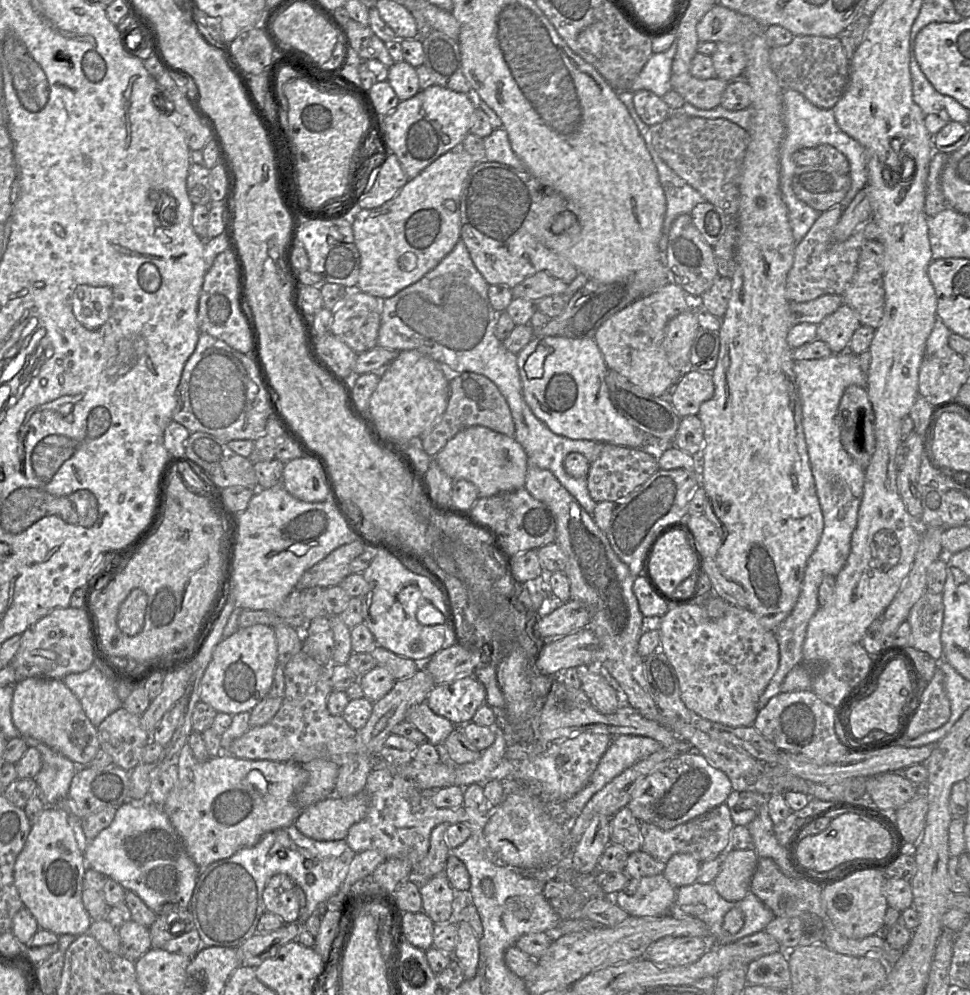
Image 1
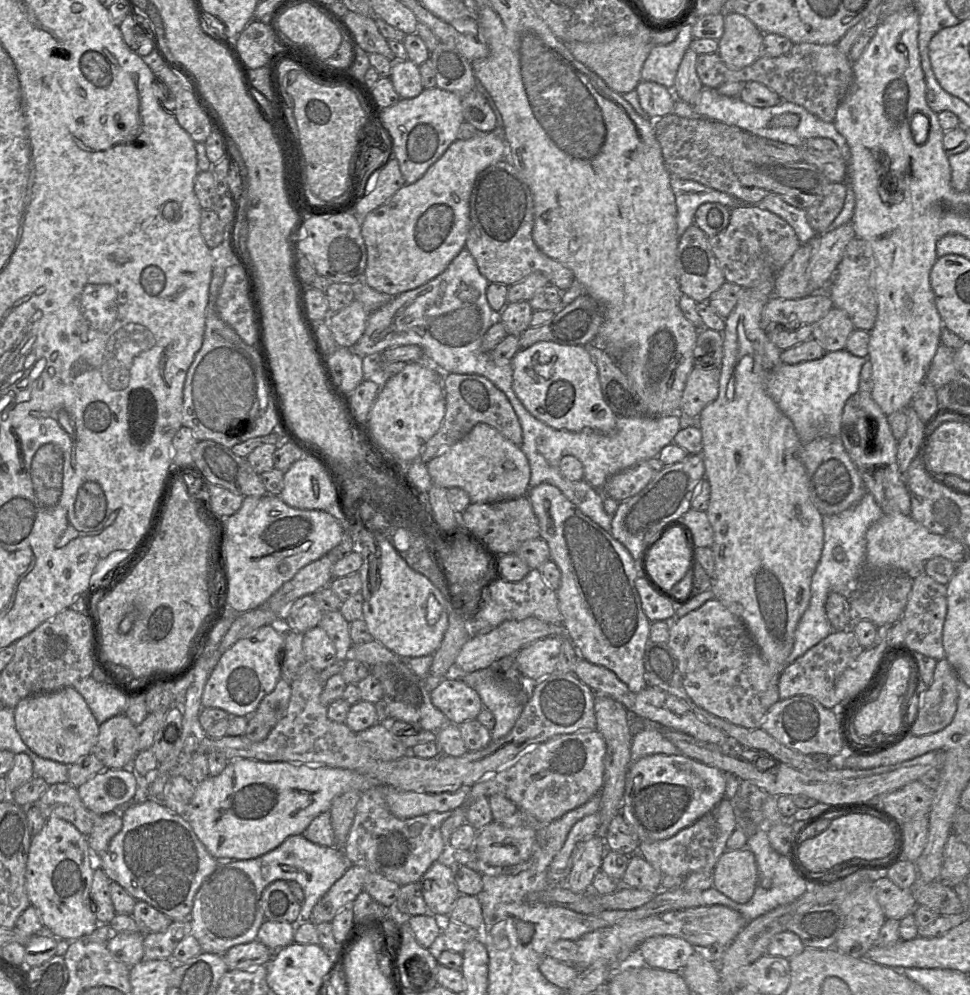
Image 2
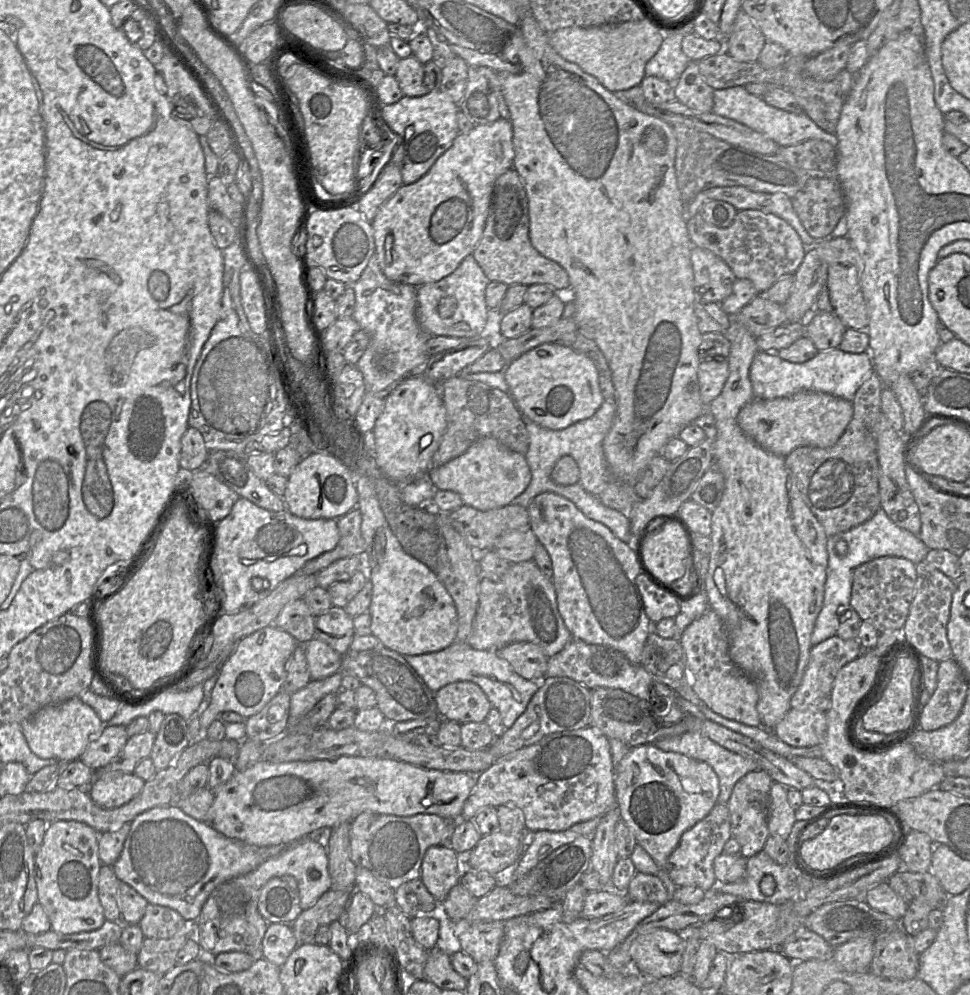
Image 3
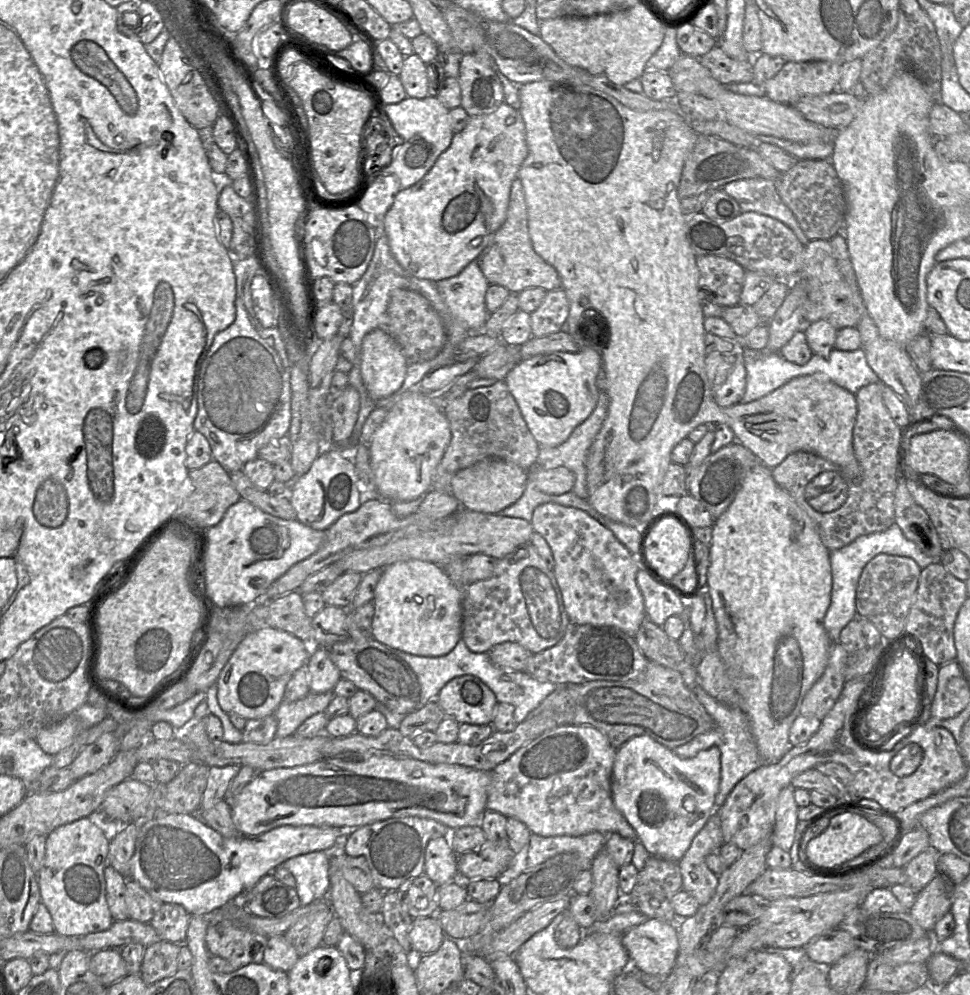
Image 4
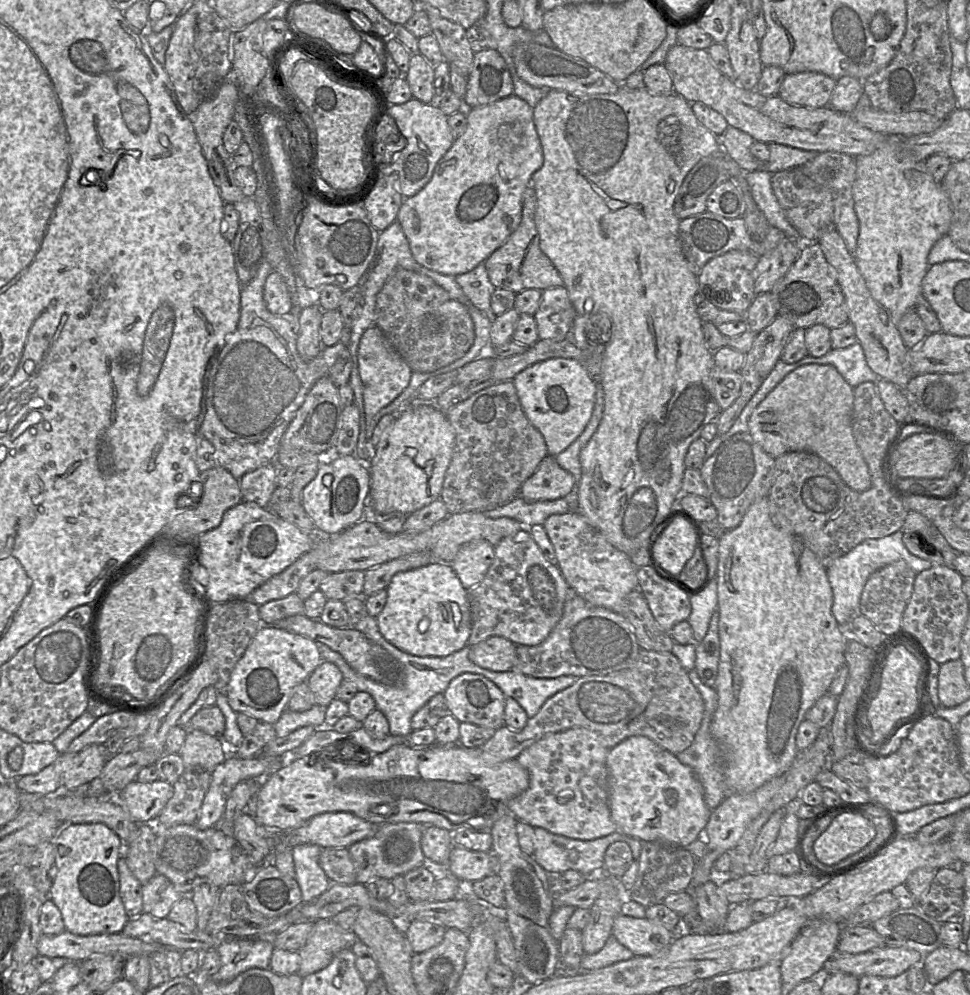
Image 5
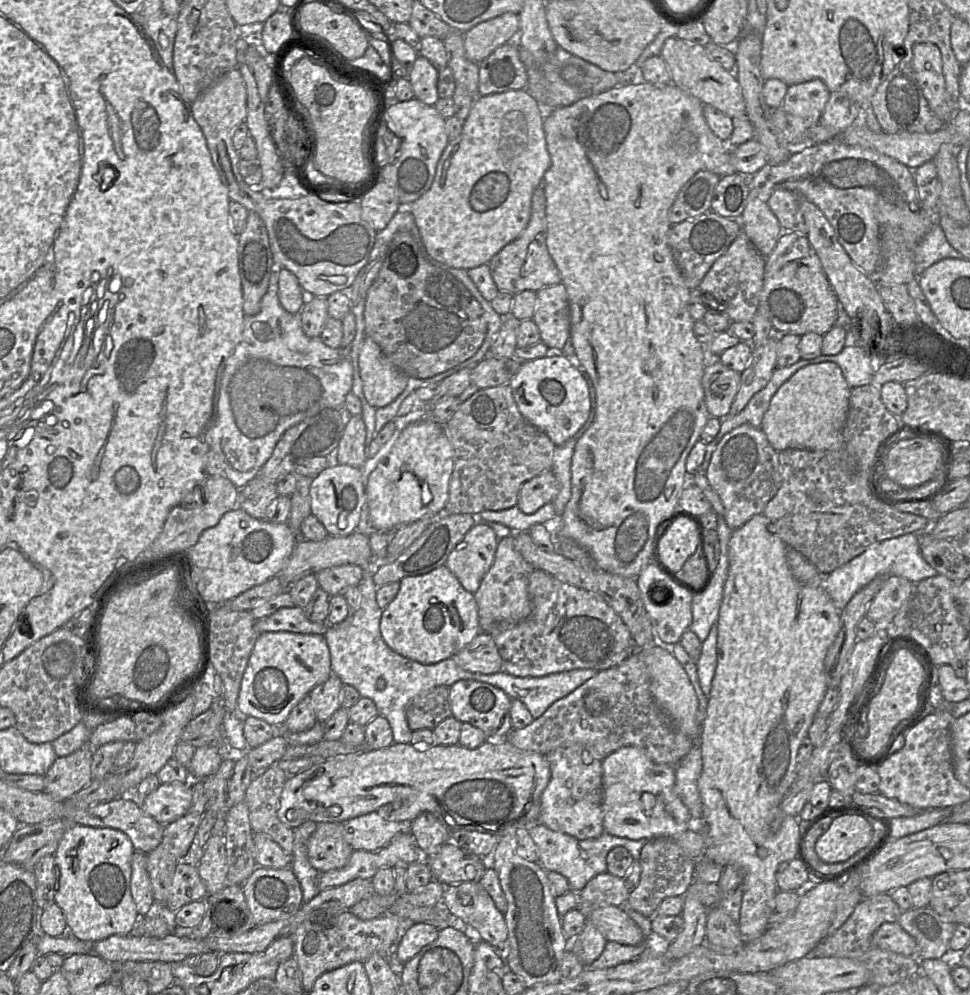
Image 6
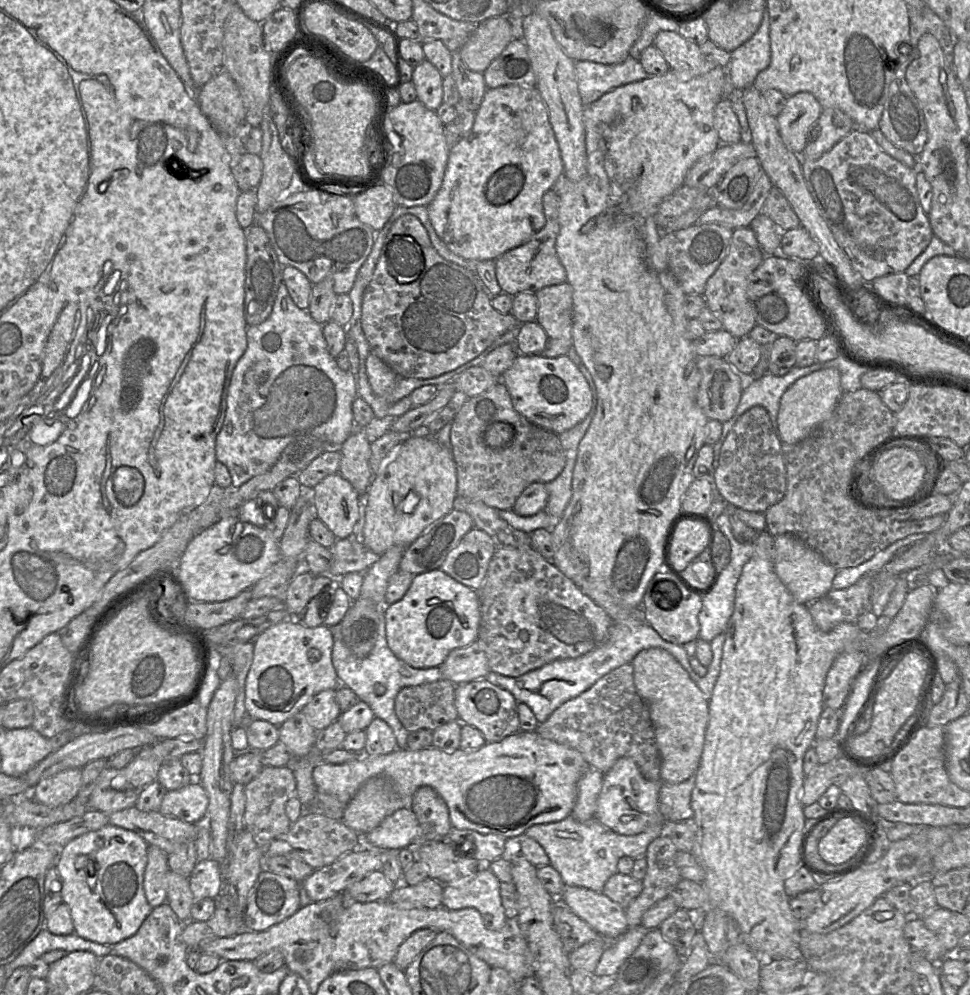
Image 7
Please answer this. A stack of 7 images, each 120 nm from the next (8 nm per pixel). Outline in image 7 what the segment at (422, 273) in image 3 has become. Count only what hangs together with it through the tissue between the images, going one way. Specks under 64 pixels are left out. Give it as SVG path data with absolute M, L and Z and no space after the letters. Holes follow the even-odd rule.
M519 85L488 88L475 112L472 129L449 151L441 187L427 206L429 219L440 240L455 255L469 262L496 260L543 228L543 194L562 177L559 147L538 89Z

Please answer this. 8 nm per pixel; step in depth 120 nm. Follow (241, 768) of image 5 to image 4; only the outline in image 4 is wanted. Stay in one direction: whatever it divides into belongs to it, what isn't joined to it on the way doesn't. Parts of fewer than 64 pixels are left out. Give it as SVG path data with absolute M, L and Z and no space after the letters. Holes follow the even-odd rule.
M239 765L211 766L207 778L207 784L202 796L200 810L208 810L219 801L227 798L227 789L232 779L240 770Z

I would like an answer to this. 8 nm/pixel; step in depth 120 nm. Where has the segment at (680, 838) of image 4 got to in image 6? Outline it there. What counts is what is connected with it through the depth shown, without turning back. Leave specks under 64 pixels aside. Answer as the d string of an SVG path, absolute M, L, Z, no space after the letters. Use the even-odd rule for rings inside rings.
M624 746L603 759L602 769L603 827L608 834L631 840L675 838L695 825L674 791L675 766L656 764L639 748Z

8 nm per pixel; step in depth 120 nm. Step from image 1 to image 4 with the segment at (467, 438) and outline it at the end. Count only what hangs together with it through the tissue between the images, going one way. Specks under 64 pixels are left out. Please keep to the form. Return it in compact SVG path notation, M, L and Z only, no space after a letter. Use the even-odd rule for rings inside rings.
M486 458L476 464L458 471L452 481L453 496L462 509L498 514L515 503L524 493L528 480L528 471L499 458Z

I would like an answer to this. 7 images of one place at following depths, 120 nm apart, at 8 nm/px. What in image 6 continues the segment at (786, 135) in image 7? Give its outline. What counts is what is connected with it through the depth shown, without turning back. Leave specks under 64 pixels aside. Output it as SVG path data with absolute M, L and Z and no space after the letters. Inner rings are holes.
M820 79L788 86L782 108L810 125L818 124L831 92Z

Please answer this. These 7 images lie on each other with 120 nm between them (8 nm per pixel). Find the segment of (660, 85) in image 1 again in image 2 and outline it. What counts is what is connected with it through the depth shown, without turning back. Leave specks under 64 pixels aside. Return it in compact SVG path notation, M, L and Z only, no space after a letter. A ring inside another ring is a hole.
M693 21L680 29L671 43L652 45L641 69L642 81L655 82L669 90L673 89L677 70L693 39L692 23Z

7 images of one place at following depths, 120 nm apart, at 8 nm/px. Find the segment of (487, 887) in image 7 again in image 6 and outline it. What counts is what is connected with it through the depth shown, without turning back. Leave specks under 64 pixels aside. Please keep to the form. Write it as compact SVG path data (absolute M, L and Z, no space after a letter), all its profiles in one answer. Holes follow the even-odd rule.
M463 882L445 886L443 907L459 922L464 933L475 943L483 940L500 952L505 960L505 941L508 938L504 913L500 912L491 896L479 882Z

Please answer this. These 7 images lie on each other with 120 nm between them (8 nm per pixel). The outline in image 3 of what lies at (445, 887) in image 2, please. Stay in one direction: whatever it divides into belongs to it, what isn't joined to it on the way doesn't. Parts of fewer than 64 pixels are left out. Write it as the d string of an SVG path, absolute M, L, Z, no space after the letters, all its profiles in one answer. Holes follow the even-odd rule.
M431 846L425 852L420 879L438 903L459 883L463 874L461 857L450 846Z

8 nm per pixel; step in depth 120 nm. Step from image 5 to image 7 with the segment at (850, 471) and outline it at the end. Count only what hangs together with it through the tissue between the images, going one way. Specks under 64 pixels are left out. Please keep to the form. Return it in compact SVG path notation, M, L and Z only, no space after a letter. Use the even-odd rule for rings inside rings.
M823 368L797 379L780 399L777 425L781 442L796 444L809 437L830 417L843 393L840 372L836 368Z

